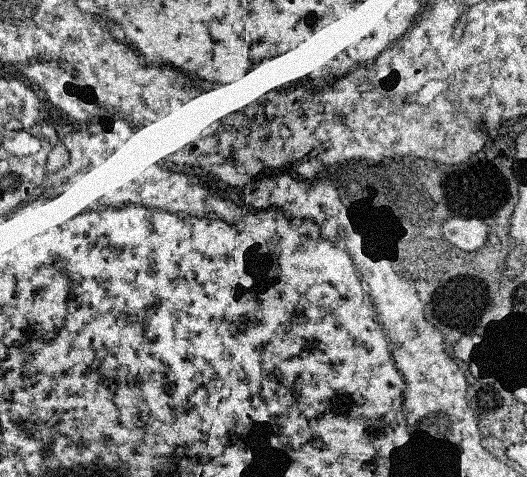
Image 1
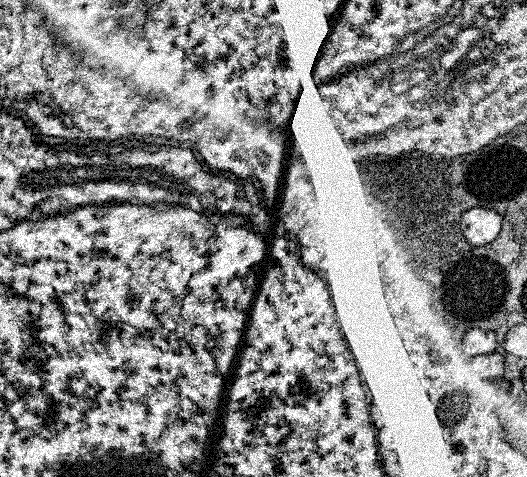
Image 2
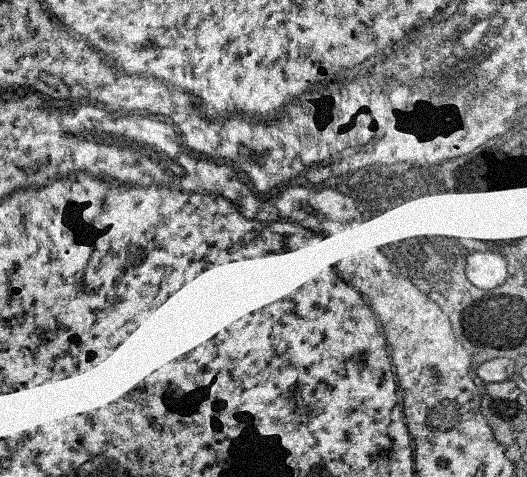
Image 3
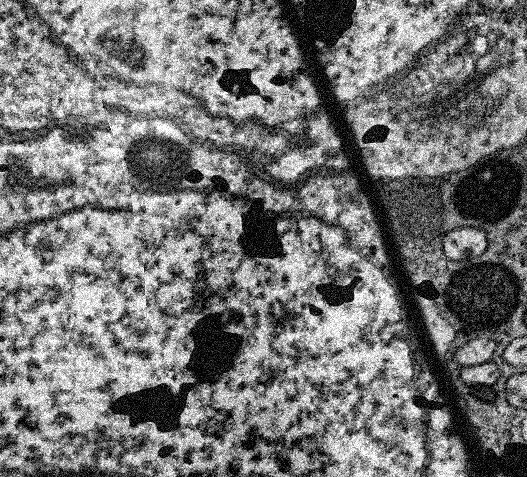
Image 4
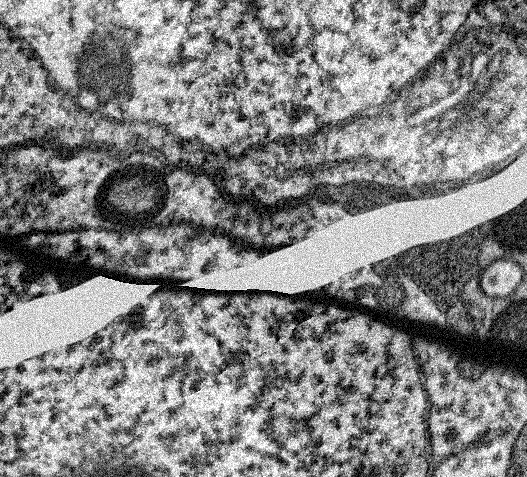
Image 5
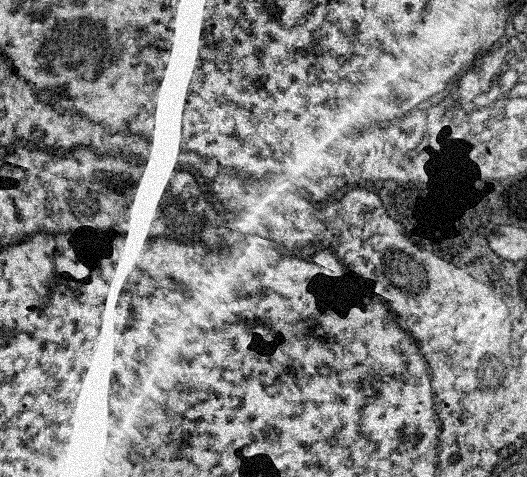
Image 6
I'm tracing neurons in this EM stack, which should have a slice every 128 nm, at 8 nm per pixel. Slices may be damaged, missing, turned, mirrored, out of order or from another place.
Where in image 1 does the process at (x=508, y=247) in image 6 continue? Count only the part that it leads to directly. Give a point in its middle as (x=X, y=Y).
(x=469, y=235)

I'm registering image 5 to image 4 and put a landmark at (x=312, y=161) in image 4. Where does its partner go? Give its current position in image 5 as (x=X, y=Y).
(x=273, y=182)

